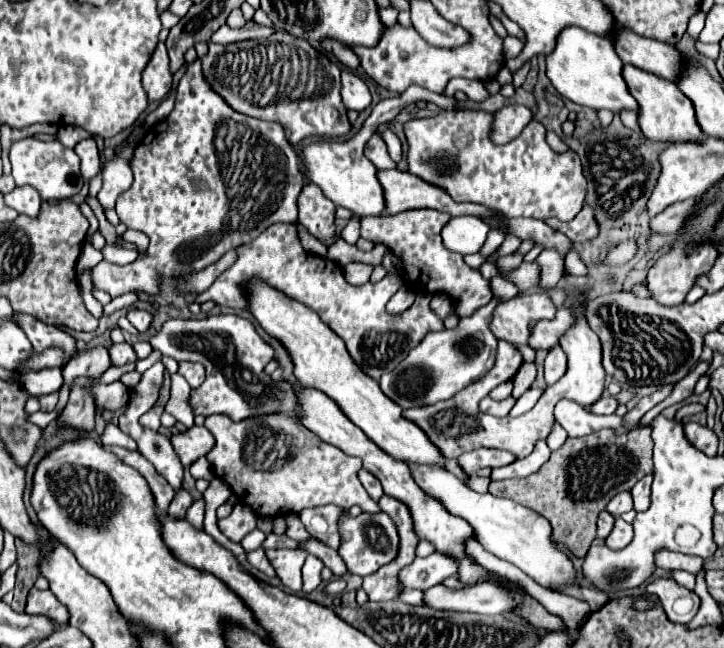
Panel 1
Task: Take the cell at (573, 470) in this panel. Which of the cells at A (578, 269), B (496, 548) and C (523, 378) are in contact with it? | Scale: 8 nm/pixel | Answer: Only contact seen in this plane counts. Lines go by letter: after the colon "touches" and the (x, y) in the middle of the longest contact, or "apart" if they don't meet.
A: apart
B: touches (530, 509)
C: apart

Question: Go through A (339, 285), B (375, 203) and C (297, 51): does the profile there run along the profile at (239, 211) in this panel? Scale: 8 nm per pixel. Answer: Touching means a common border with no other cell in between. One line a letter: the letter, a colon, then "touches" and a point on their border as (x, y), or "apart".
A: touches (264, 231)
B: touches (300, 164)
C: touches (243, 113)

